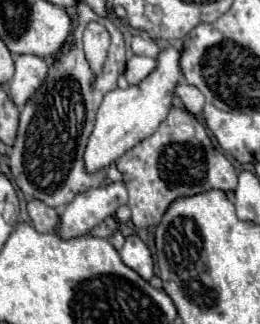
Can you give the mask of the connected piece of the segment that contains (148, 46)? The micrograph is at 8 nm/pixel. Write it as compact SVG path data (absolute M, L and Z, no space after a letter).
M138 34L132 38L132 50L136 54L144 54L144 56L152 56L152 58L158 56L158 46L152 40L146 40L146 38L138 36Z

